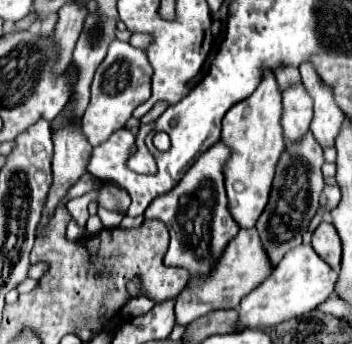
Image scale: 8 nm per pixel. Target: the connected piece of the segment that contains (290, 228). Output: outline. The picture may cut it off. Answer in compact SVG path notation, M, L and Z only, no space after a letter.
M307 133L299 141L299 145L287 143L287 151L283 153L283 157L277 165L269 203L257 221L257 231L259 231L261 243L263 243L265 253L269 255L269 261L273 267L281 261L281 257L287 251L301 245L301 233L307 229L309 221L313 219L313 215L319 209L319 197L325 187L323 175L321 175L323 163L325 163L323 149L317 145L317 141L313 141L311 133Z

